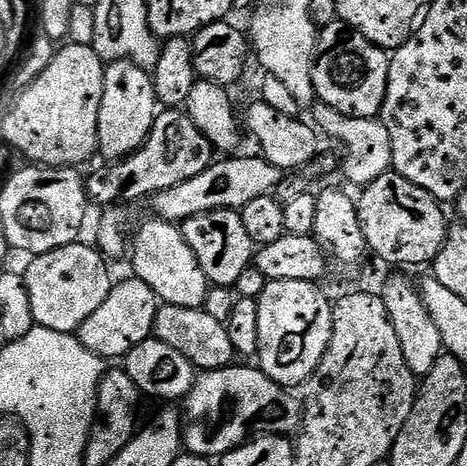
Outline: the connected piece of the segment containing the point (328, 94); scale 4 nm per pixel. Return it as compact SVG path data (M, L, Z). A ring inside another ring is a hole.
M337 19L331 26L320 29L317 37L311 66L311 82L316 99L320 103L339 110L339 114L347 114L355 118L380 117L381 107L387 94L390 59L390 53L386 49L367 42L367 38L363 38L363 34L359 34L354 28Z

